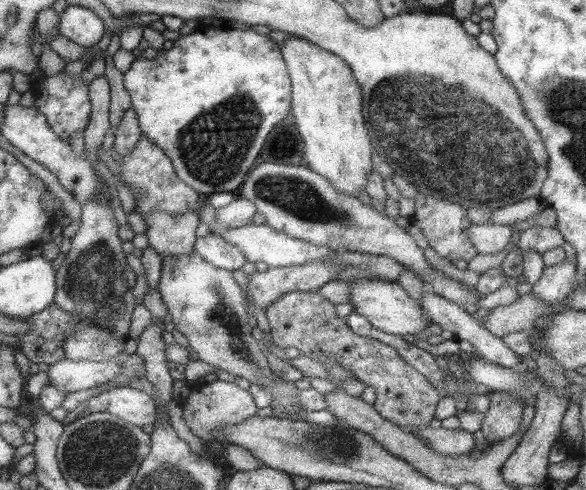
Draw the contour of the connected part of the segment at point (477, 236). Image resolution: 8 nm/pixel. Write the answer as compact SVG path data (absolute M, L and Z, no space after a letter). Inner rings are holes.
M471 225L467 237L477 254L494 254L511 241L511 231L509 225Z

